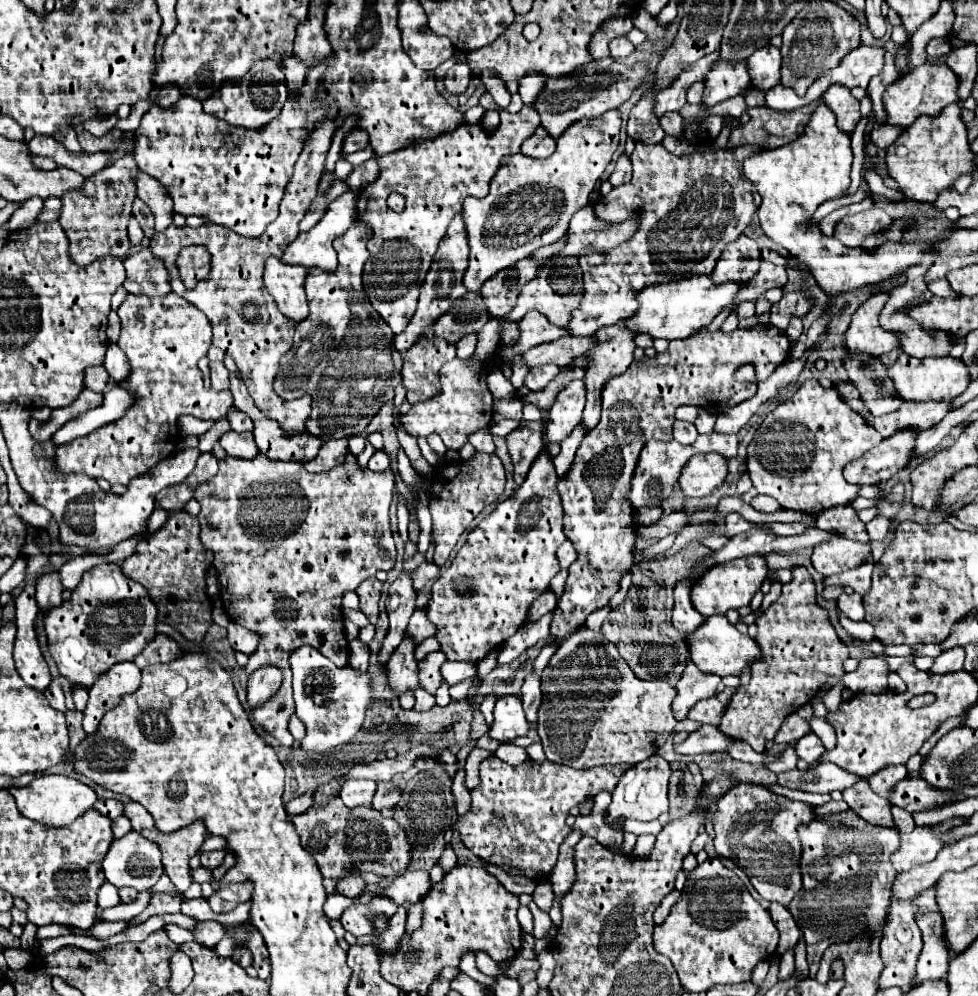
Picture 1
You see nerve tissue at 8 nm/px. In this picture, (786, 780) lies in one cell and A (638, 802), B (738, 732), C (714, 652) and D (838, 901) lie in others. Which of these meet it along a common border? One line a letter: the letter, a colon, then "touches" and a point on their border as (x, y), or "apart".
A: apart
B: apart
C: apart
D: apart

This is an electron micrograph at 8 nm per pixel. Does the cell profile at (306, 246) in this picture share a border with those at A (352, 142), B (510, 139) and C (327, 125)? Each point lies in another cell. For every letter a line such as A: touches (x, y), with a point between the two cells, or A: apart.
A: apart
B: touches (356, 206)
C: touches (288, 244)

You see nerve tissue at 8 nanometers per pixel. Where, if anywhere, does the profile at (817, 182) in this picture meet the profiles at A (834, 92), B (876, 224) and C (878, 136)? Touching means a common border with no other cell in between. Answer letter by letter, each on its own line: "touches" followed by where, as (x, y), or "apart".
A: touches (835, 118)
B: touches (844, 243)
C: apart

